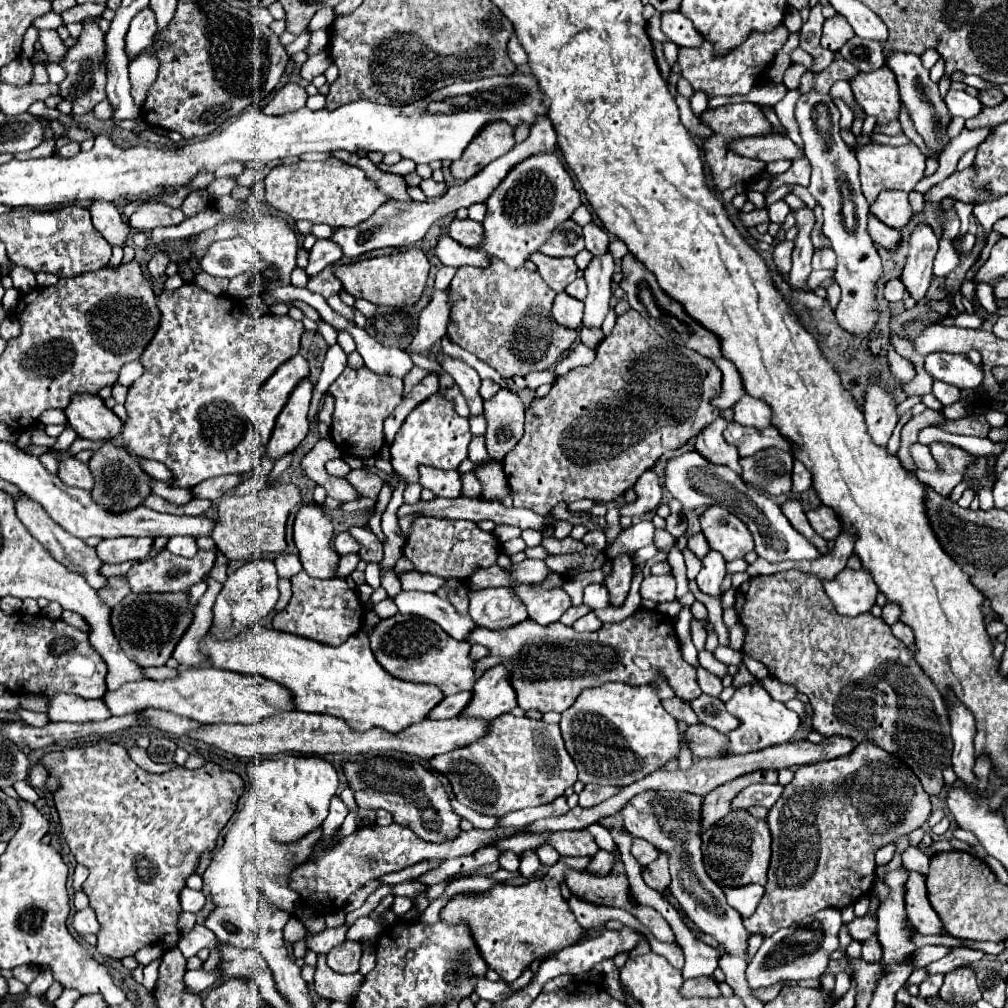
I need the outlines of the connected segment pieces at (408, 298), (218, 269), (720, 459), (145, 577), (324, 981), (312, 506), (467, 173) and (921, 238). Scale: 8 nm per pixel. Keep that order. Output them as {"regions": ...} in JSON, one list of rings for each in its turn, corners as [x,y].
{"regions":[[[[411,247],[397,255],[355,261],[349,265],[335,265],[333,271],[335,271],[335,277],[343,285],[343,291],[353,295],[355,299],[365,299],[375,305],[403,307],[403,305],[413,305],[419,301],[419,297],[425,289],[425,283],[427,283],[429,261],[421,249]]],[[[231,237],[211,243],[207,253],[201,257],[199,265],[205,273],[213,277],[233,279],[245,273],[247,269],[251,269],[257,261],[259,261],[259,253],[247,239]]],[[[717,417],[711,425],[707,425],[699,435],[697,435],[697,443],[695,449],[711,463],[715,465],[725,465],[729,469],[733,469],[735,473],[741,473],[741,465],[739,465],[739,453],[735,447],[731,447],[725,439],[723,439],[723,429],[727,427],[727,421]]],[[[163,549],[155,559],[145,559],[145,561],[139,561],[135,565],[131,565],[131,569],[125,573],[125,579],[129,583],[129,589],[131,593],[159,593],[159,591],[185,591],[189,589],[191,585],[203,581],[203,577],[209,573],[209,569],[215,565],[215,559],[217,559],[217,549],[199,549],[199,553],[191,559],[183,559],[183,557],[177,557],[173,553],[169,553],[167,549]]],[[[325,957],[317,959],[313,987],[321,997],[325,997],[329,1001],[351,1003],[351,1001],[355,1001],[355,993],[359,991],[361,983],[363,983],[363,975],[359,975],[359,973],[351,973],[351,975],[335,973],[333,969],[327,967]]],[[[313,501],[297,511],[293,529],[303,569],[315,579],[333,579],[339,555],[331,547],[331,517]]],[[[507,123],[487,125],[487,129],[483,129],[483,133],[475,137],[475,141],[471,141],[463,157],[451,163],[451,175],[455,179],[467,181],[473,175],[477,175],[485,165],[511,151],[513,145],[513,129]]],[[[917,225],[909,239],[909,257],[903,269],[903,283],[909,295],[921,303],[933,279],[933,257],[937,253],[937,237],[929,225]]]]}

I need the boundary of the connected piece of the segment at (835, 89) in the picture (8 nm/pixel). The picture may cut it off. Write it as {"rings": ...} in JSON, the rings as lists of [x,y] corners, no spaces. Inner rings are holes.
{"rings":[[[837,81],[837,83],[831,87],[831,93],[829,93],[829,95],[831,95],[831,97],[841,97],[847,105],[855,103],[853,93],[851,93],[851,87],[849,87],[847,81]]]}

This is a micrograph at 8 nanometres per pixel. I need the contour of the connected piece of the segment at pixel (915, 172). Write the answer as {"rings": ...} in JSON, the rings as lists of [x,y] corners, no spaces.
{"rings":[[[869,143],[861,149],[857,149],[855,157],[861,165],[861,169],[859,169],[861,191],[863,191],[869,205],[875,203],[875,197],[881,191],[893,191],[895,189],[895,191],[909,193],[919,183],[919,179],[923,177],[923,171],[925,171],[925,155],[919,151],[919,147],[915,143],[909,143],[909,145],[903,145],[903,147]]]}

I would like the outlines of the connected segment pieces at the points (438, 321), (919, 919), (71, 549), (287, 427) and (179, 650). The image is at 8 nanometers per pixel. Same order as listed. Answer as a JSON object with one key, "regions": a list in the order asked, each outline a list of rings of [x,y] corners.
{"regions":[[[[437,289],[429,305],[419,315],[419,331],[409,349],[415,353],[427,353],[437,339],[443,339],[449,323],[449,313],[451,313],[449,293]]],[[[911,871],[907,879],[907,915],[913,929],[921,935],[941,935],[943,923],[927,899],[925,877]]],[[[25,495],[15,501],[15,509],[17,509],[19,521],[23,521],[23,525],[27,525],[29,533],[31,533],[35,539],[39,539],[39,541],[43,543],[43,547],[45,547],[57,561],[63,561],[63,565],[67,565],[67,569],[71,569],[71,571],[75,571],[75,573],[81,573],[81,575],[85,577],[85,581],[87,581],[95,591],[99,591],[99,589],[103,589],[103,587],[107,585],[107,577],[103,577],[101,571],[99,571],[101,565],[103,565],[103,561],[99,559],[95,547],[89,547],[89,545],[87,545],[85,541],[81,541],[79,537],[67,533],[61,525],[57,525],[57,523],[45,513],[45,509],[43,509],[39,503],[31,501],[31,499],[25,497]]],[[[305,379],[291,393],[287,405],[283,407],[283,411],[277,417],[271,439],[265,445],[265,455],[269,459],[273,459],[273,461],[281,459],[283,455],[295,451],[299,447],[299,443],[305,439],[305,435],[309,431],[307,411],[309,411],[311,391],[313,391],[313,385],[309,379]]],[[[205,579],[205,581],[209,585],[209,589],[199,599],[199,605],[195,609],[195,621],[191,623],[191,629],[187,629],[187,633],[183,635],[183,639],[179,641],[179,645],[175,647],[175,653],[173,653],[173,659],[177,659],[179,665],[185,665],[185,667],[199,667],[199,665],[207,663],[207,655],[201,653],[199,643],[209,631],[211,609],[213,609],[215,597],[223,585],[213,579]]]]}

